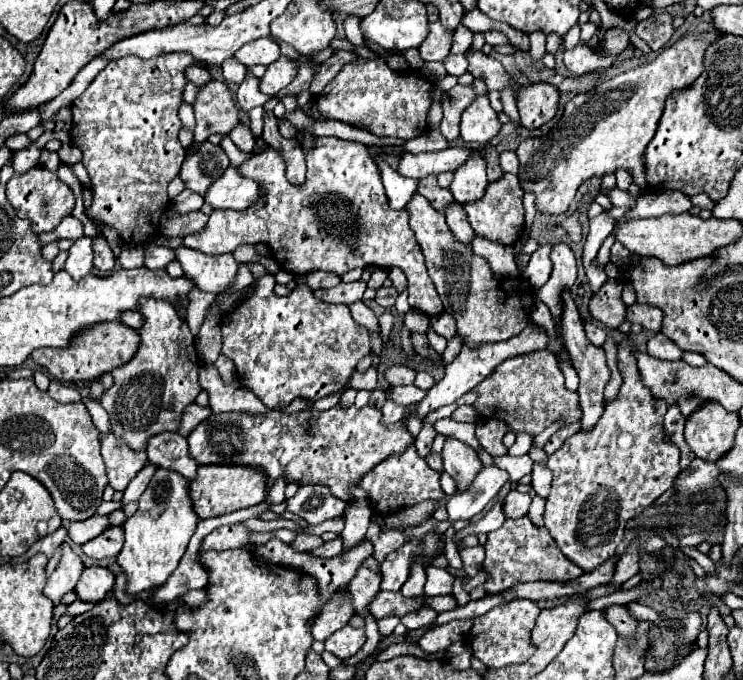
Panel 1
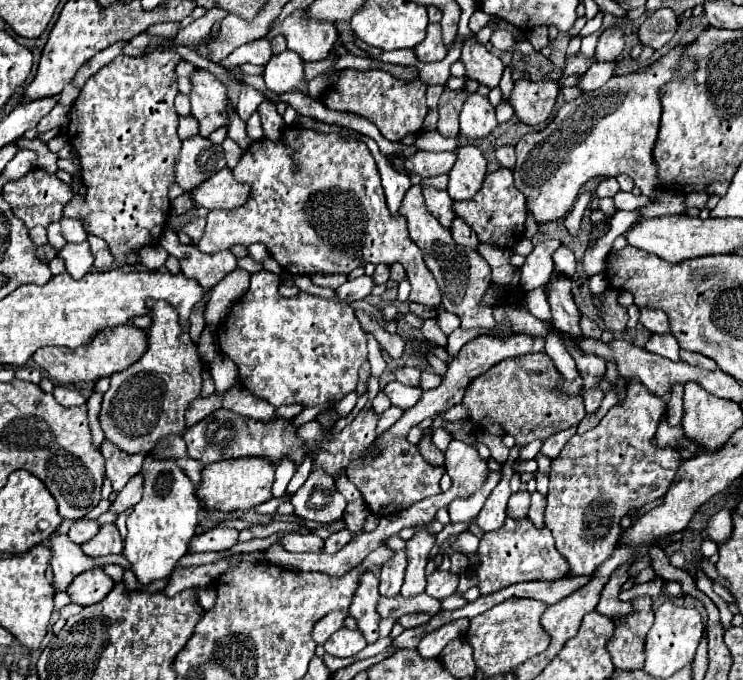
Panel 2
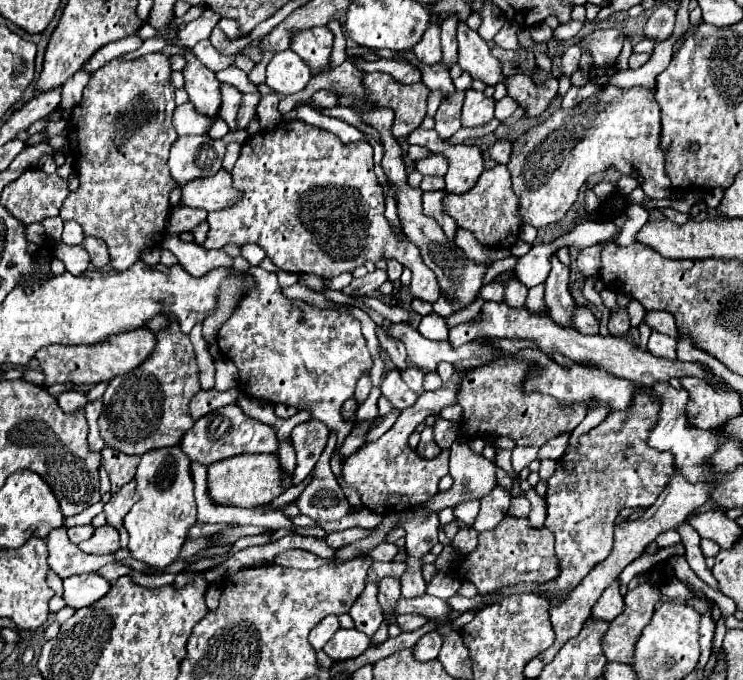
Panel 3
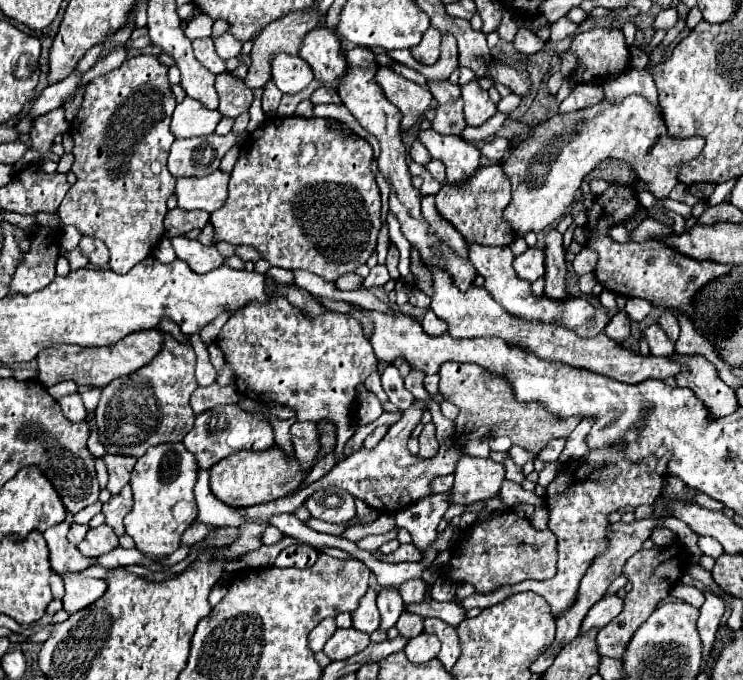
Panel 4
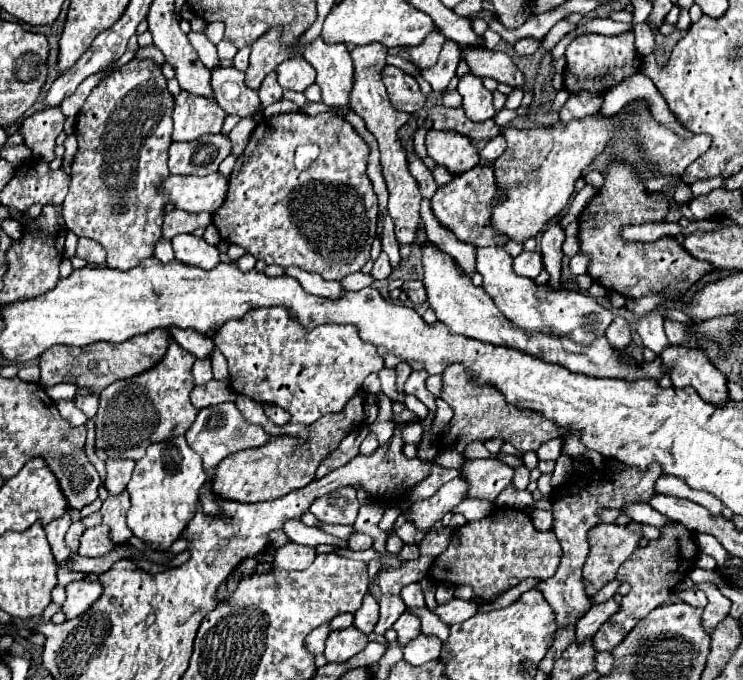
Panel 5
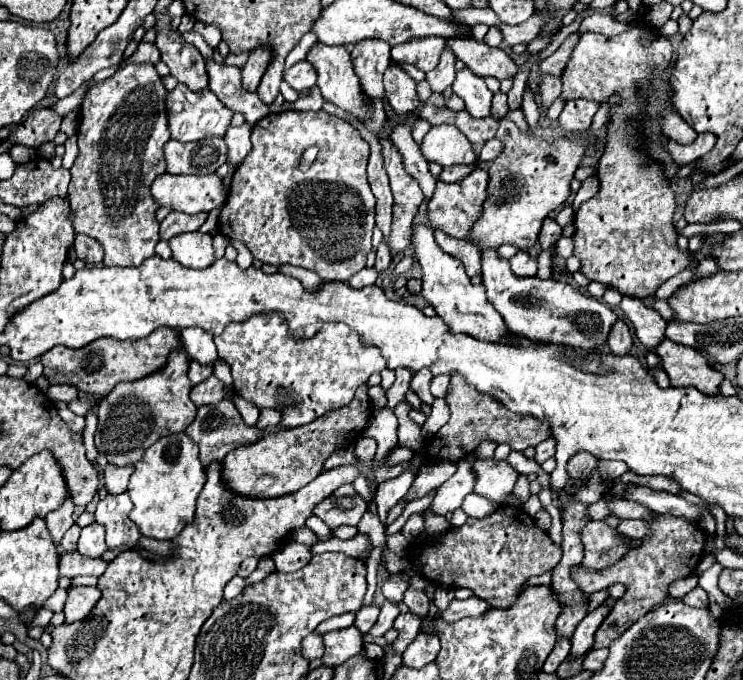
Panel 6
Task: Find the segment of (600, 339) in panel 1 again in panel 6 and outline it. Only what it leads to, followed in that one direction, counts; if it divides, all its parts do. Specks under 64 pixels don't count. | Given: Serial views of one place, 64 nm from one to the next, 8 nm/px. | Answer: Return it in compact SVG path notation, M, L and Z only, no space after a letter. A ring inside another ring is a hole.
M494 248L482 250L482 276L486 284L486 294L494 308L502 314L504 322L514 334L526 336L534 342L548 344L566 344L574 348L592 350L592 346L606 344L612 324L618 320L614 310L590 298L570 284L558 280L540 280L540 278L520 278L510 270L510 262L500 258Z

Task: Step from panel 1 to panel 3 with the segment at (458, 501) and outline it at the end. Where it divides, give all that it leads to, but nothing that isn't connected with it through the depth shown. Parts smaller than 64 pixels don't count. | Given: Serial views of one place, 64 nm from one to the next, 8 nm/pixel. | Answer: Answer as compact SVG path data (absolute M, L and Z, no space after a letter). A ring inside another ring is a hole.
M470 500L454 506L454 518L462 522L464 526L472 526L476 520L476 514L480 510L480 500Z

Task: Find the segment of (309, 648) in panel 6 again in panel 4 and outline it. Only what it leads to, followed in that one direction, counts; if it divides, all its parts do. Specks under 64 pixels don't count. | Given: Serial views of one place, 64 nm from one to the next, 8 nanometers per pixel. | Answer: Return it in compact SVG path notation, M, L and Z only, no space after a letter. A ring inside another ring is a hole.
M326 618L324 622L320 622L308 636L308 644L314 652L320 652L324 648L324 644L328 642L328 638L336 632L336 620L334 618Z

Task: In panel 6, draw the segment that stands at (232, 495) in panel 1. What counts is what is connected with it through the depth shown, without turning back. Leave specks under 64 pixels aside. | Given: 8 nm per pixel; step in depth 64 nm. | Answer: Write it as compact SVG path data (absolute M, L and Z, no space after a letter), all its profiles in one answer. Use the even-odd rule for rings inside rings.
M362 384L356 390L354 400L342 410L324 414L322 418L300 428L266 434L266 438L262 438L258 446L244 446L242 450L234 450L234 454L228 454L222 462L222 480L232 492L246 498L278 498L284 494L292 494L322 472L326 458L336 448L340 448L348 438L356 440L368 424L370 416L372 410L368 400L368 386Z

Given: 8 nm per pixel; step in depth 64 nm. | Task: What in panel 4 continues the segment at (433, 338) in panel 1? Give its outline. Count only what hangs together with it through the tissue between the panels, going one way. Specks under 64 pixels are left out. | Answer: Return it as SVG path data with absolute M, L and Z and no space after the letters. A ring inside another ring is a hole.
M428 310L426 316L424 316L424 320L422 320L422 328L424 328L424 332L428 336L442 336L448 330L448 324L442 322L432 310Z

